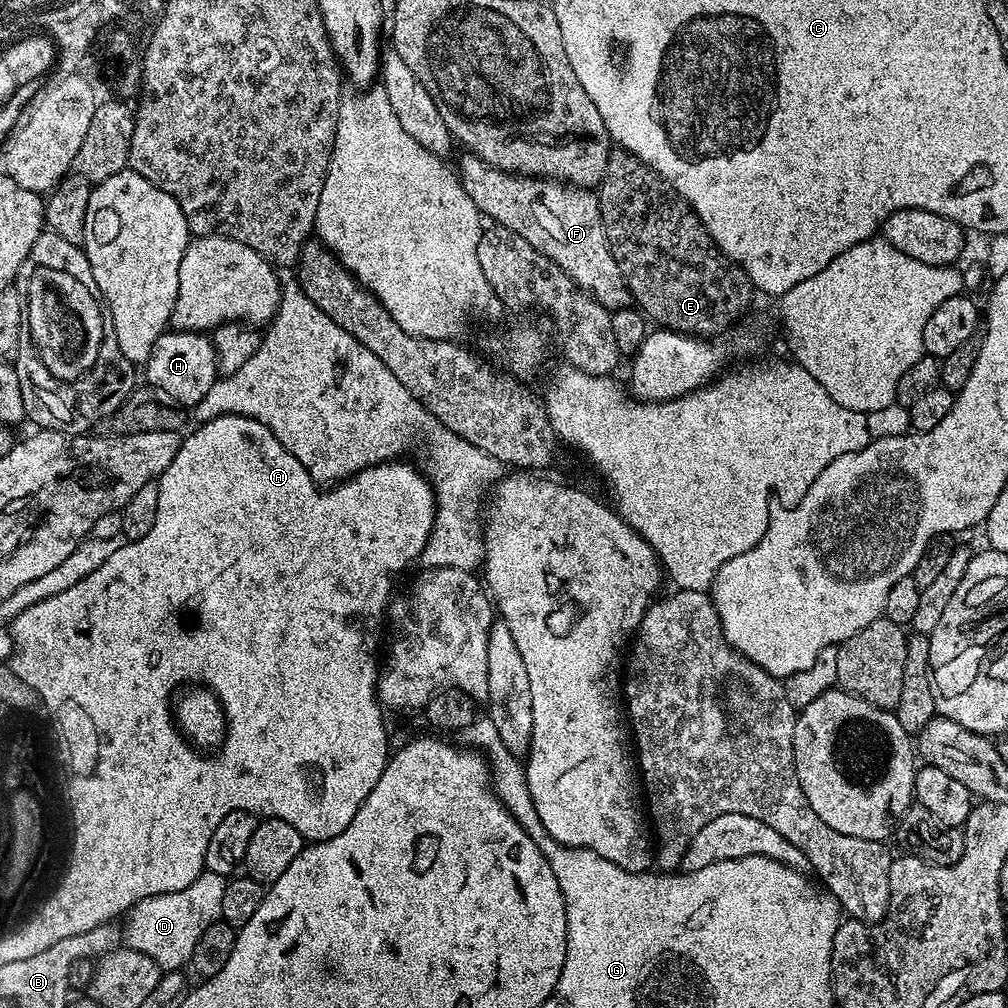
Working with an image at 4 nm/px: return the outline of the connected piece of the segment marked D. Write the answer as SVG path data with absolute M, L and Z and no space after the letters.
M205 870L186 886L186 890L142 898L142 902L128 909L123 917L123 943L138 950L138 954L146 954L146 958L154 958L162 970L183 969L192 959L194 945L202 938L202 930L220 920L222 893L227 885L225 877Z

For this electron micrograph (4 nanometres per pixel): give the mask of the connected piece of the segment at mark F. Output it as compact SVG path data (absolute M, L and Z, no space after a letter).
M464 154L458 165L458 173L462 186L466 190L466 194L470 194L470 202L474 202L474 206L480 211L481 217L487 218L492 224L500 224L506 230L514 230L514 234L522 234L522 238L526 238L526 242L530 242L530 246L534 246L534 250L538 250L542 254L546 254L546 258L550 258L562 270L566 270L566 274L570 277L580 291L587 292L588 295L602 305L603 308L615 310L617 308L626 308L633 303L630 290L626 286L626 282L622 278L622 270L618 270L618 262L614 262L614 254L610 254L610 242L606 238L606 230L602 222L602 214L600 213L600 197L591 188L578 188L570 184L563 183L558 180L546 180L539 176L518 176L514 172L503 172L497 168L490 168L486 162L482 162L482 158L471 154Z

